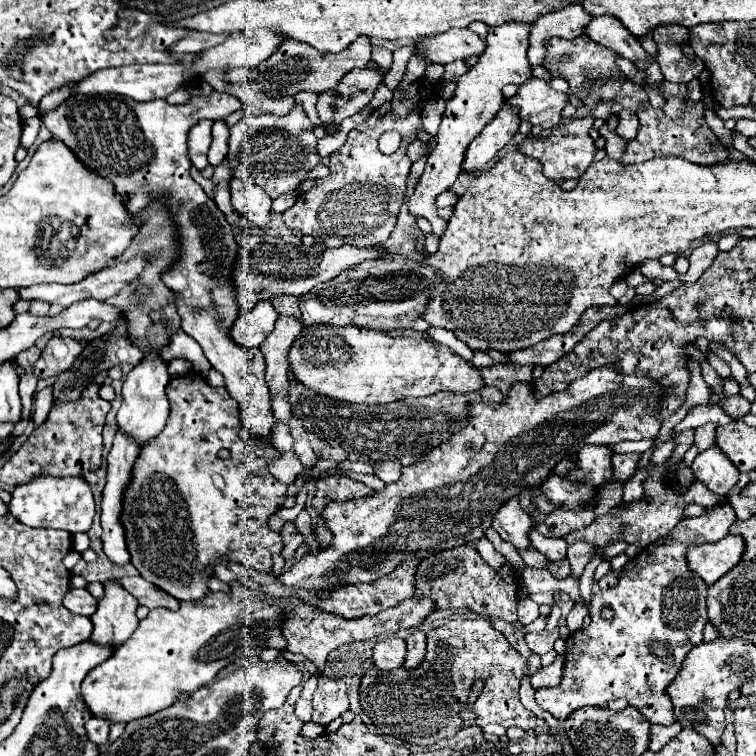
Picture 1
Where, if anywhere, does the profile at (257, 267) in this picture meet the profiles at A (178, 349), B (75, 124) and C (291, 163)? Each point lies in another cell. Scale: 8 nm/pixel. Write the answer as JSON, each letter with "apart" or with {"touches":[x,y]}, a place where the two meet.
{"A":"apart","B":{"touches":[232,279]},"C":"apart"}

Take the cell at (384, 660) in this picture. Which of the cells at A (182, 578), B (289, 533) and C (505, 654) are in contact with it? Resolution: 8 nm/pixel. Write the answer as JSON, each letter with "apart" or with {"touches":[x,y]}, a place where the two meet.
{"A":"apart","B":"apart","C":{"touches":[387,671]}}

